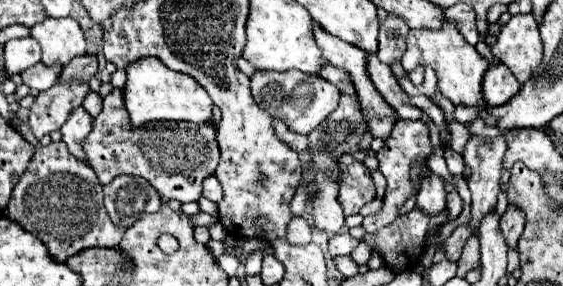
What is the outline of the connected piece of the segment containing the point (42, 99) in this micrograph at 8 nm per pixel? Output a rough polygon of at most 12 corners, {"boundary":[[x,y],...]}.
{"boundary":[[71,81],[69,91],[39,93],[29,127],[41,139],[77,109],[89,83]]}

